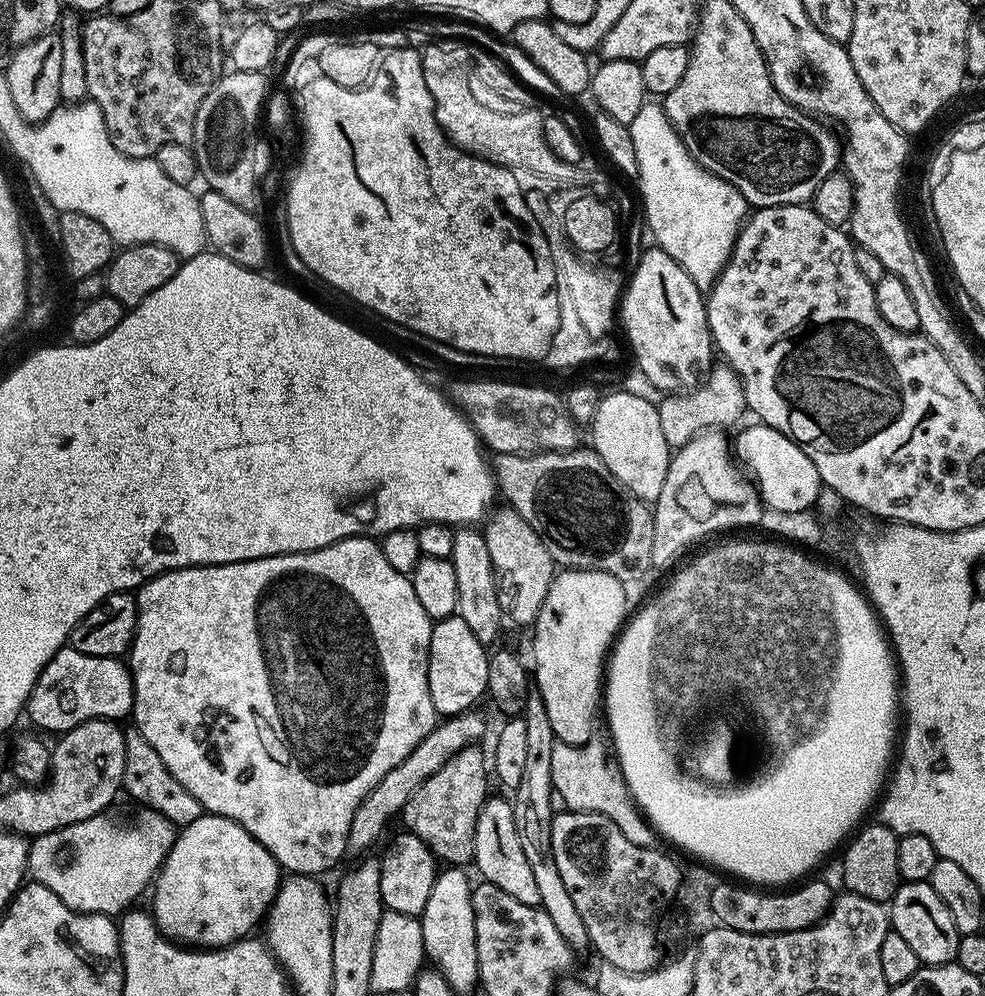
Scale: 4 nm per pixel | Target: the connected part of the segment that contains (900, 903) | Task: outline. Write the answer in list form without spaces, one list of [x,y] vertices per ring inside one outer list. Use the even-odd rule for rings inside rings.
[[[910,880],[901,883],[890,901],[891,931],[902,934],[904,941],[918,954],[921,965],[950,964],[955,961],[961,935],[950,918],[942,898],[934,894],[934,886],[926,880]]]

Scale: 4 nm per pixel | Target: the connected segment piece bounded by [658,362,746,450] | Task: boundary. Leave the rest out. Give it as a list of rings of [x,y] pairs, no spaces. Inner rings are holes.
[[[723,362],[717,363],[695,388],[665,395],[663,399],[658,404],[658,422],[662,422],[662,435],[672,450],[686,446],[699,432],[728,430],[731,424],[739,425],[739,420],[746,416],[742,382],[735,370]]]

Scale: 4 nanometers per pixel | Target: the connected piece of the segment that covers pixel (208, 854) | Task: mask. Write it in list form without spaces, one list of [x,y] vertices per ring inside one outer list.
[[[203,814],[197,821],[179,829],[177,838],[164,859],[164,865],[156,873],[154,887],[150,892],[150,915],[156,921],[157,928],[173,942],[196,950],[225,948],[236,940],[245,939],[251,933],[248,931],[265,919],[276,891],[280,889],[281,879],[280,863],[242,825],[225,816]]]

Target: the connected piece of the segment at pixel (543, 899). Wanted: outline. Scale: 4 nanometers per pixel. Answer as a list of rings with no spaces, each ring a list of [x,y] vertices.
[[[532,690],[527,693],[522,715],[526,722],[526,762],[523,763],[521,781],[510,796],[514,810],[514,826],[518,826],[518,839],[522,841],[522,851],[530,861],[530,871],[533,872],[538,885],[539,907],[543,908],[546,914],[550,914],[550,922],[558,926],[558,934],[566,938],[572,949],[587,949],[588,931],[582,922],[582,914],[578,914],[578,909],[570,899],[570,890],[566,890],[566,882],[562,882],[562,874],[558,874],[558,862],[554,862],[554,806],[550,802],[550,794],[553,792],[550,769],[557,739],[539,692]]]

